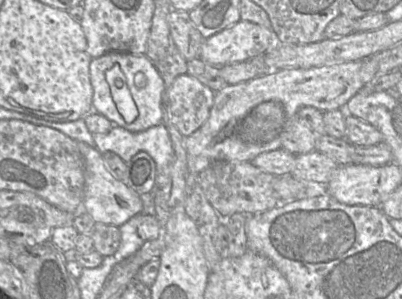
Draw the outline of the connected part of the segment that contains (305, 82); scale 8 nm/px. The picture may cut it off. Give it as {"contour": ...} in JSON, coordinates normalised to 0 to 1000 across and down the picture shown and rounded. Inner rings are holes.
{"contour":[[[925,184],[900,201],[823,221],[672,237],[609,278],[562,284],[535,308],[515,405],[475,452],[458,458],[468,579],[495,582],[522,548],[542,538],[624,542],[649,512],[697,498],[701,455],[729,398],[741,391],[739,375],[749,358],[779,358],[801,375],[856,365],[863,341],[933,254],[945,251],[933,184]]]}

